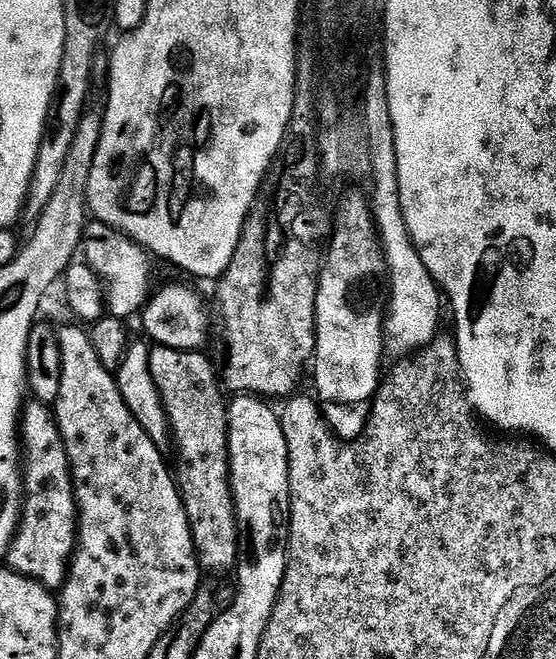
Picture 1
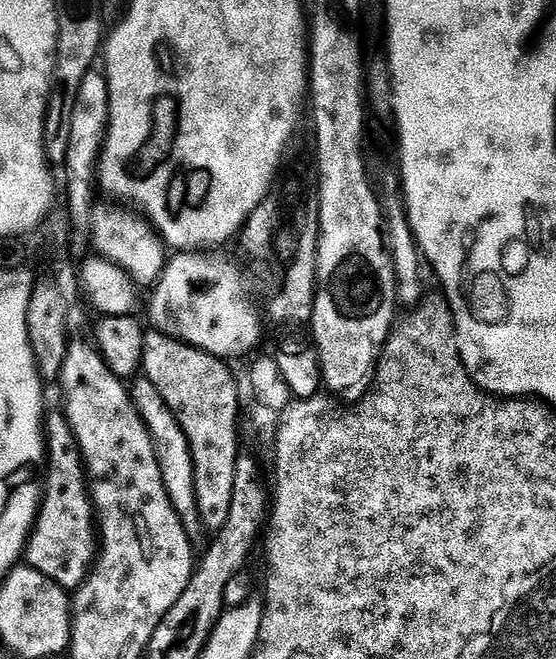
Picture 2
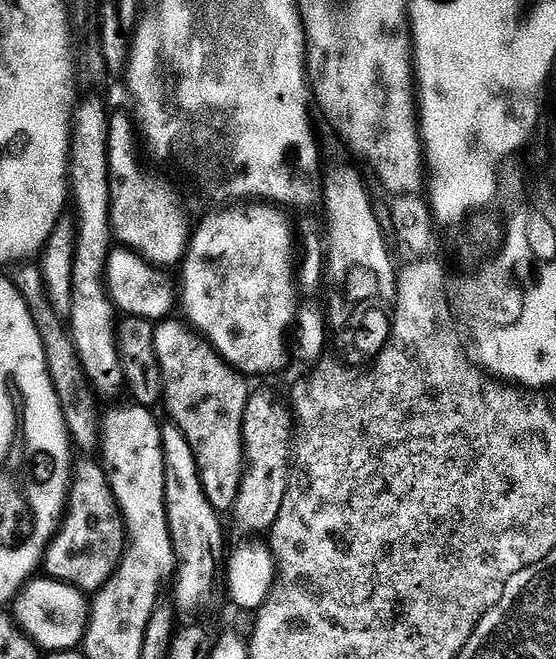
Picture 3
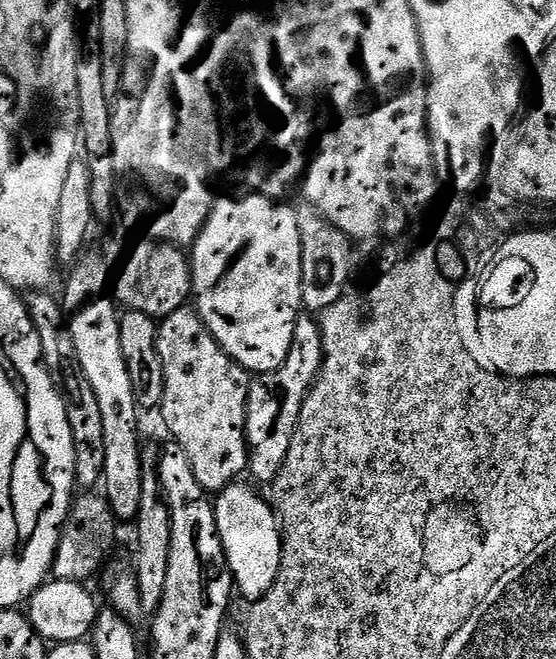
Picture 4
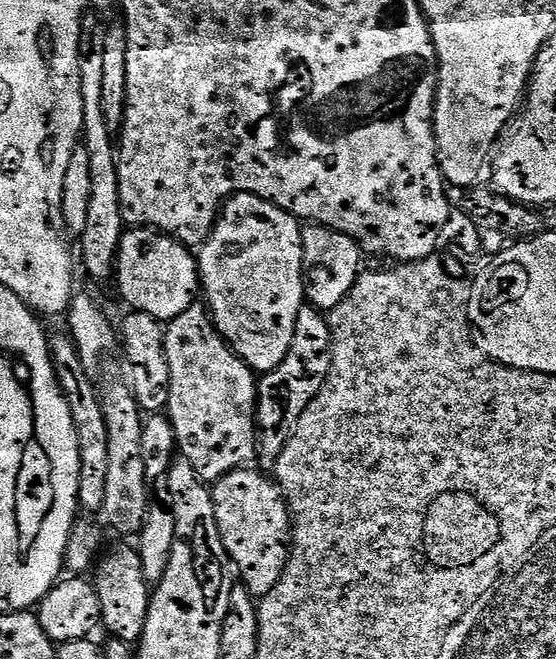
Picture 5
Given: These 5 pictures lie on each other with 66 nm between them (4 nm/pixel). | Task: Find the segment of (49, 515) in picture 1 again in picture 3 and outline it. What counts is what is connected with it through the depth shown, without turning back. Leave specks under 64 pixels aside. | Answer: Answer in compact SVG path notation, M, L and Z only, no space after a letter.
M92 458L75 461L66 493L66 511L44 550L42 568L51 579L74 586L85 594L99 592L101 586L113 575L123 556L123 517L119 514L108 476L103 467Z

